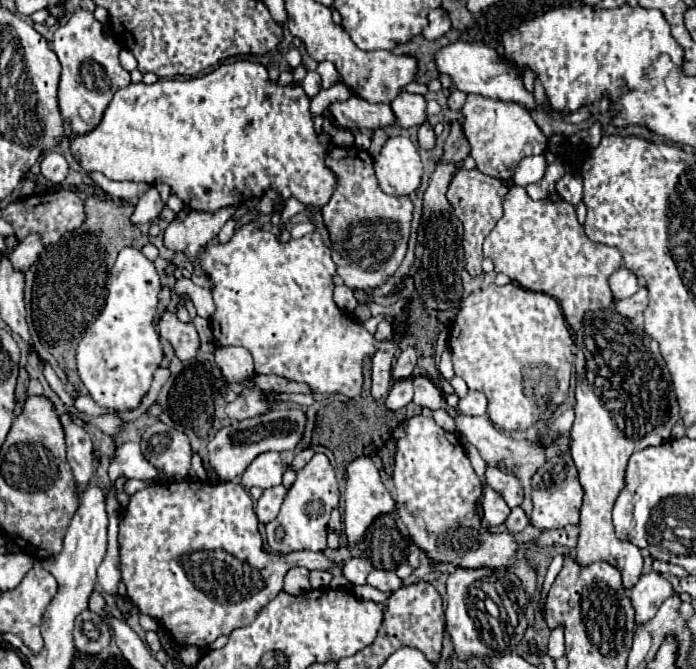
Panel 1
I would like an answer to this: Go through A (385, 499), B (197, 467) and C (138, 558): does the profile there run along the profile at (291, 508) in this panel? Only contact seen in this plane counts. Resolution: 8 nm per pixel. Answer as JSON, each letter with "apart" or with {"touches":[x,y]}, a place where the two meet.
{"A":{"touches":[341,498]},"B":"apart","C":{"touches":[295,551]}}

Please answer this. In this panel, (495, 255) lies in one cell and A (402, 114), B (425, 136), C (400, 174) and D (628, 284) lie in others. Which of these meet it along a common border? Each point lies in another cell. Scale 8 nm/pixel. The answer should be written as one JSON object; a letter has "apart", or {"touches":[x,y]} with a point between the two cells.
{"A":"apart","B":"apart","C":"apart","D":{"touches":[608,279]}}

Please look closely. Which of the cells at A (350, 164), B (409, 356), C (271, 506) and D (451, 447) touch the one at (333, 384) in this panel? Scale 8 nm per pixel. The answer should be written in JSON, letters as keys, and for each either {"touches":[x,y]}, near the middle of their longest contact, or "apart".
{"A":{"touches":[333,260]},"B":{"touches":[390,372]},"C":"apart","D":"apart"}

